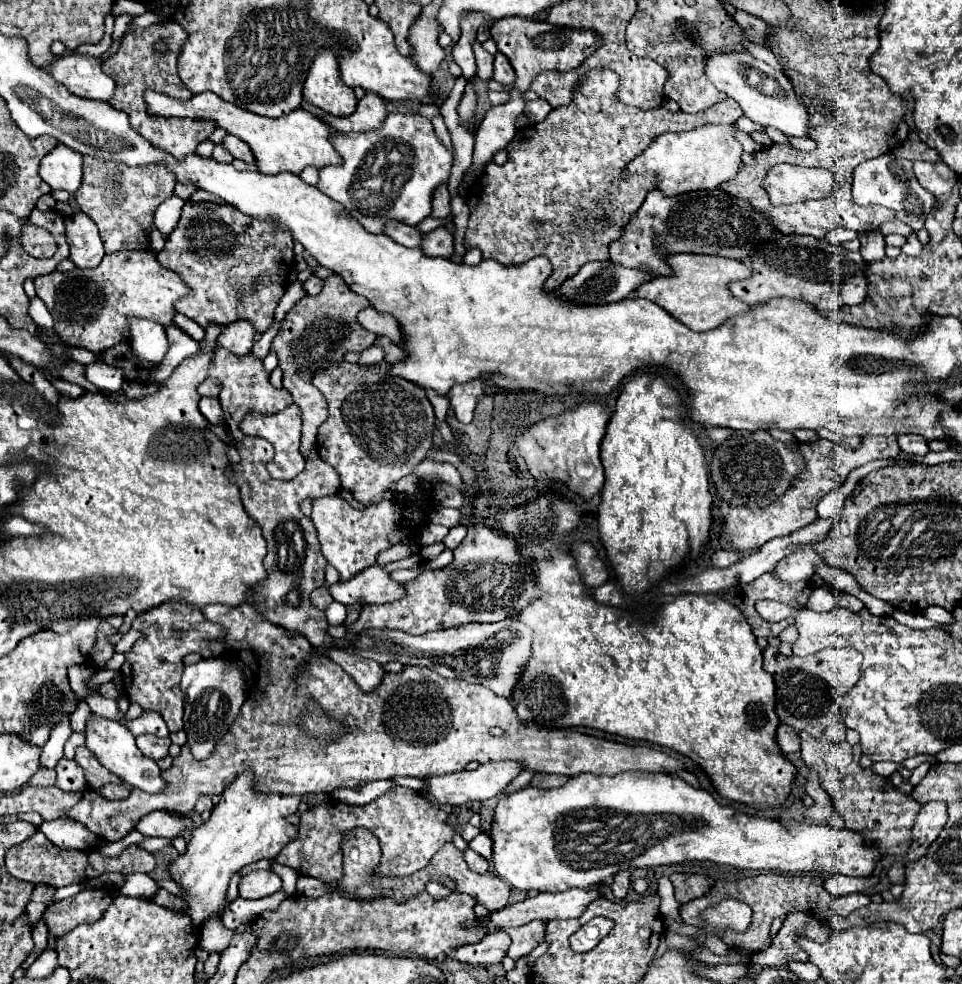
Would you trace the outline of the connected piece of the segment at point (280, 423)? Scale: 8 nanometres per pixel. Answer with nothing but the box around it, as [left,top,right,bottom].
[242,404,304,480]

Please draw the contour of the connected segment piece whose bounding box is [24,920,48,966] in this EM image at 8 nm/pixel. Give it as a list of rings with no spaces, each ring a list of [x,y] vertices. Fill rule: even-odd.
[[[40,920],[40,922],[36,924],[36,928],[32,930],[32,938],[34,938],[34,950],[32,950],[32,954],[28,956],[28,960],[24,962],[24,966],[30,966],[30,964],[46,950],[46,946],[48,946],[48,930],[46,930],[44,920]]]

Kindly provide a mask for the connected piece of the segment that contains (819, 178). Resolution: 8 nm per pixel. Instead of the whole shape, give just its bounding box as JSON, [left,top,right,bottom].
[770,164,834,206]

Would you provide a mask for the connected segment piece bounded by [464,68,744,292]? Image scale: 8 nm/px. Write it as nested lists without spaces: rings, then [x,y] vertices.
[[[594,68],[590,72],[586,72],[586,78],[578,84],[578,88],[574,90],[574,100],[570,106],[560,106],[560,108],[554,108],[548,118],[540,124],[530,124],[526,128],[520,128],[514,136],[514,140],[506,146],[506,152],[508,152],[508,162],[498,166],[498,164],[488,164],[482,174],[478,176],[478,180],[474,182],[474,188],[472,190],[478,190],[478,194],[470,196],[468,198],[468,206],[470,206],[470,222],[468,222],[468,230],[466,230],[466,236],[464,236],[464,246],[466,248],[478,248],[482,252],[484,258],[494,258],[496,262],[500,262],[502,266],[520,266],[524,262],[528,262],[530,258],[536,258],[536,256],[546,256],[550,262],[552,262],[552,274],[546,278],[544,282],[544,290],[546,292],[554,292],[556,288],[562,286],[562,282],[566,278],[572,278],[586,262],[592,262],[592,260],[608,260],[608,246],[612,240],[618,240],[624,232],[624,226],[630,222],[632,214],[642,206],[646,194],[650,190],[656,188],[656,176],[654,172],[642,172],[642,174],[632,174],[628,178],[622,178],[622,172],[626,170],[626,166],[640,154],[646,150],[646,146],[660,134],[666,134],[666,132],[682,132],[682,130],[694,130],[706,122],[714,122],[714,124],[736,124],[736,120],[744,116],[742,108],[738,108],[738,102],[736,100],[730,100],[726,98],[724,102],[716,104],[714,108],[708,108],[706,112],[698,112],[698,114],[686,114],[686,112],[668,112],[666,108],[654,108],[654,110],[640,110],[640,108],[634,108],[634,106],[628,106],[628,104],[622,104],[618,100],[618,88],[620,88],[620,80],[618,80],[618,74],[610,68]]]

